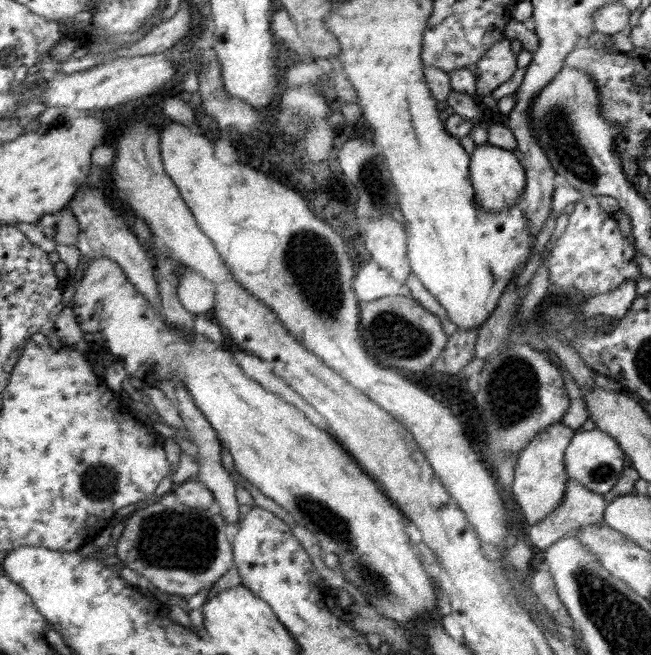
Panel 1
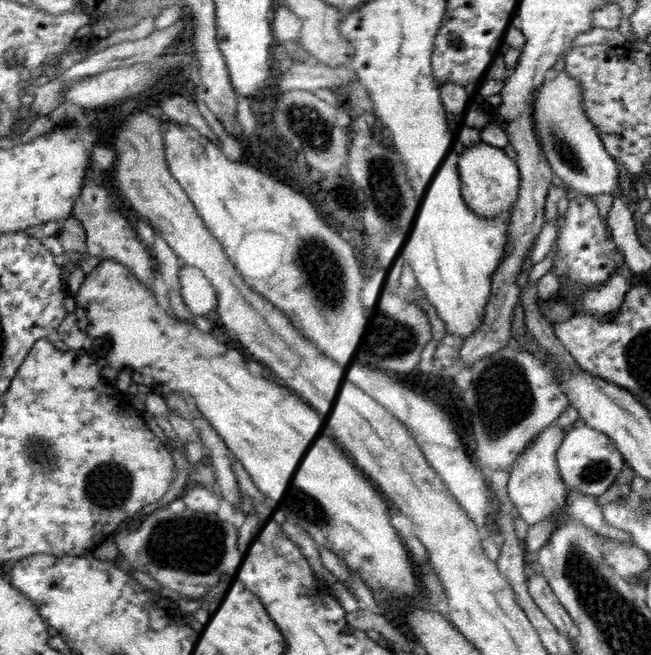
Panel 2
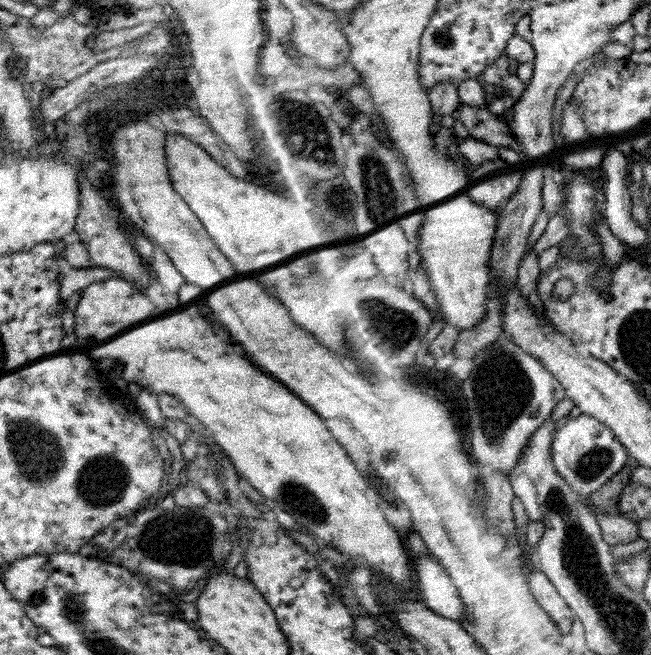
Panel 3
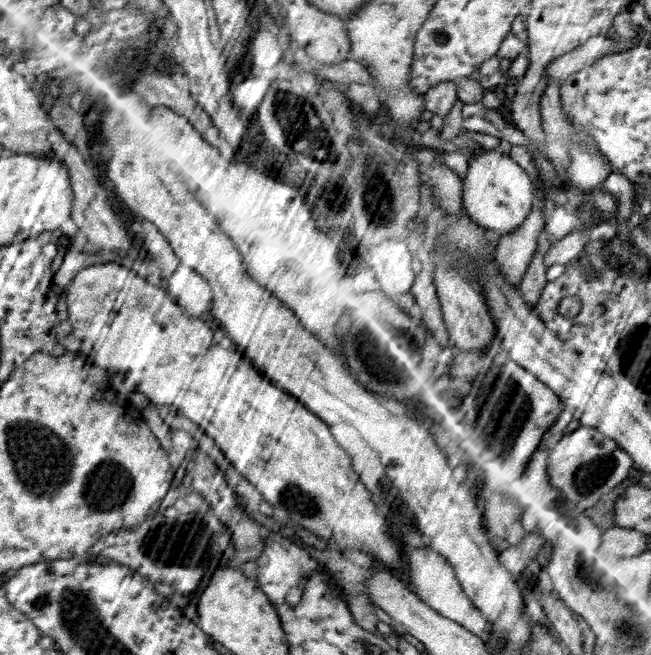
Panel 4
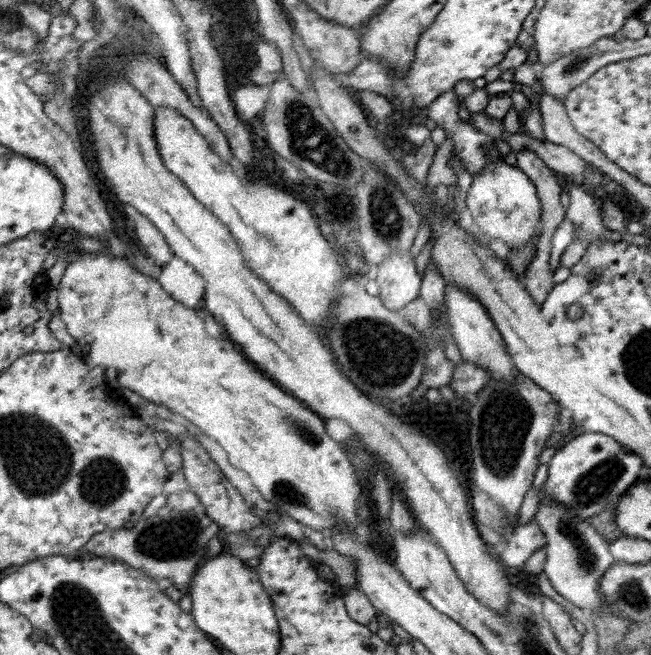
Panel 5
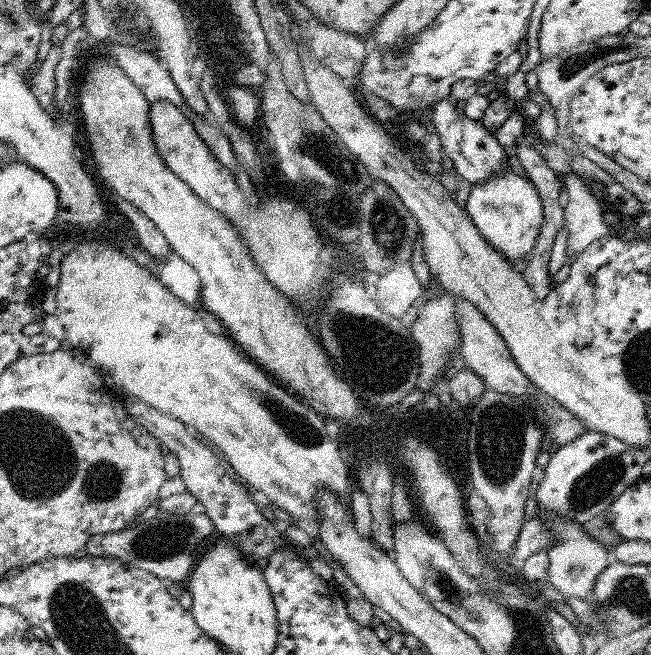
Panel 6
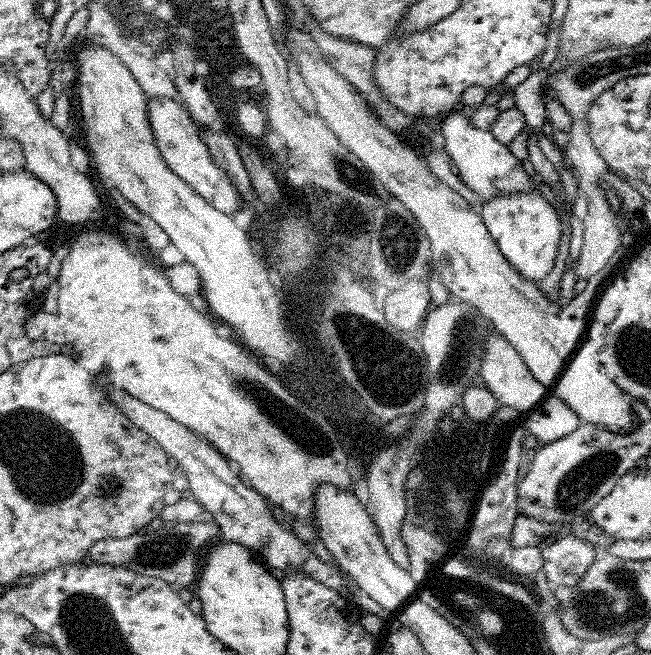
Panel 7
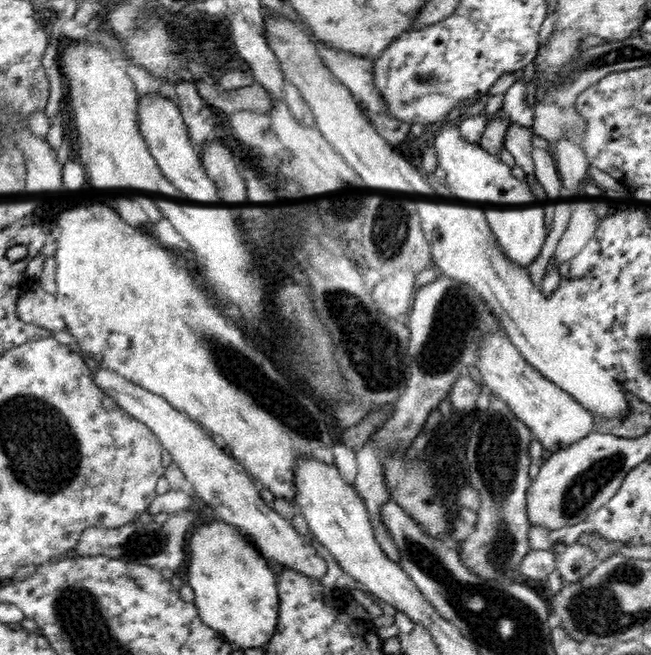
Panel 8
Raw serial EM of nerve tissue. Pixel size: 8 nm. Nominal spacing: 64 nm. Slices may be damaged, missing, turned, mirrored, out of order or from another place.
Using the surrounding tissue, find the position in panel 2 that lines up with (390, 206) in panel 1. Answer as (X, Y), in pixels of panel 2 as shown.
(401, 212)

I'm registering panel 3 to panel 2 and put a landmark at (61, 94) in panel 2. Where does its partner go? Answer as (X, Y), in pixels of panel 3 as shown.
(63, 106)

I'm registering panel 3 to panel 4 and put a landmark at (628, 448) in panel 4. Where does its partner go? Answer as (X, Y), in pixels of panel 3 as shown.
(627, 439)

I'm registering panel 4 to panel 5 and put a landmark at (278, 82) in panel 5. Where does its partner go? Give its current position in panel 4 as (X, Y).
(273, 77)

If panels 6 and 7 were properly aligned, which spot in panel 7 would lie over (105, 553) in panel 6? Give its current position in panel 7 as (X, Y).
(113, 559)

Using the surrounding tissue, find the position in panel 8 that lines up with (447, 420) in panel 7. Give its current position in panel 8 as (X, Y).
(435, 403)

